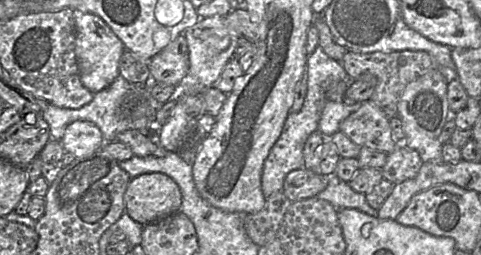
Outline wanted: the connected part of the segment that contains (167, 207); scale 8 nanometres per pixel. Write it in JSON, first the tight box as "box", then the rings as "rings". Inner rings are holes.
{"box":[124,173,181,226],"rings":[[[146,173],[129,181],[124,194],[125,212],[145,226],[180,211],[181,192],[164,173]]]}

